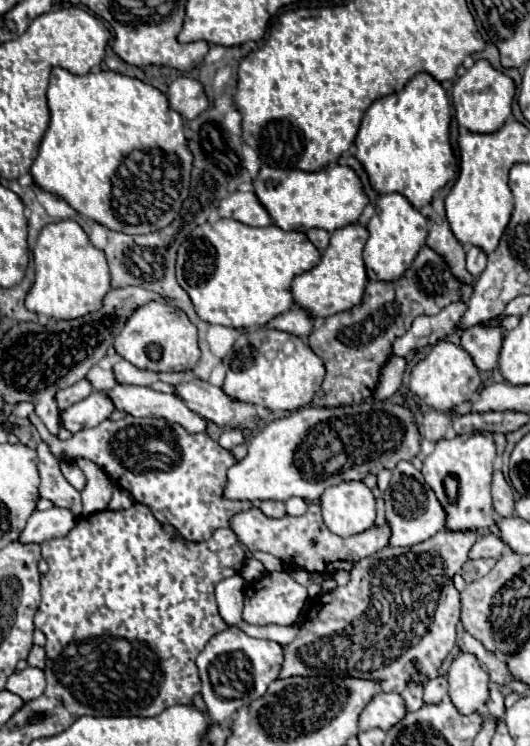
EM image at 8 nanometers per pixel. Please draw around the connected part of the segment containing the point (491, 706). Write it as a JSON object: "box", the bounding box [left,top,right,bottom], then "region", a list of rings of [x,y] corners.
{"box":[486,686,504,718],"region":[[[492,686],[490,688],[490,698],[488,698],[488,702],[486,702],[486,708],[488,708],[488,712],[494,716],[494,718],[502,718],[504,716],[504,696],[500,694],[500,690],[496,688],[496,686]]]}

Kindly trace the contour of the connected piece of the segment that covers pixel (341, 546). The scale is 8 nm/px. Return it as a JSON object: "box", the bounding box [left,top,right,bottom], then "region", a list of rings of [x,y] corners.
{"box":[232,502,390,576],"region":[[[310,502],[308,512],[302,516],[286,514],[286,518],[266,518],[266,514],[260,512],[256,514],[256,508],[252,508],[232,518],[232,530],[250,552],[256,550],[268,552],[280,558],[288,566],[298,566],[308,572],[318,572],[328,576],[332,576],[338,570],[350,570],[360,558],[382,550],[390,542],[388,522],[382,526],[374,524],[370,530],[364,530],[362,534],[354,534],[350,538],[338,538],[338,534],[330,534],[330,530],[326,530],[326,524],[322,522],[320,502]]]}

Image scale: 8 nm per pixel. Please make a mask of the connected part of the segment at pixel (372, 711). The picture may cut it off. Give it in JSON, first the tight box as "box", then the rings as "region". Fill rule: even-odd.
{"box":[358,694,406,730],"region":[[[376,694],[366,708],[360,714],[358,720],[358,728],[362,730],[372,730],[372,728],[380,728],[380,730],[390,730],[394,724],[398,724],[406,714],[406,706],[404,706],[404,698],[400,694]]]}

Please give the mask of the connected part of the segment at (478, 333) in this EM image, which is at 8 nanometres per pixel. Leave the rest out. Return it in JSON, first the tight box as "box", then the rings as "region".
{"box":[460,324,504,372],"region":[[[476,324],[462,332],[460,346],[470,354],[470,358],[474,358],[474,364],[478,366],[478,370],[488,372],[498,368],[502,336],[504,336],[504,330],[500,326],[486,328],[482,324]]]}

